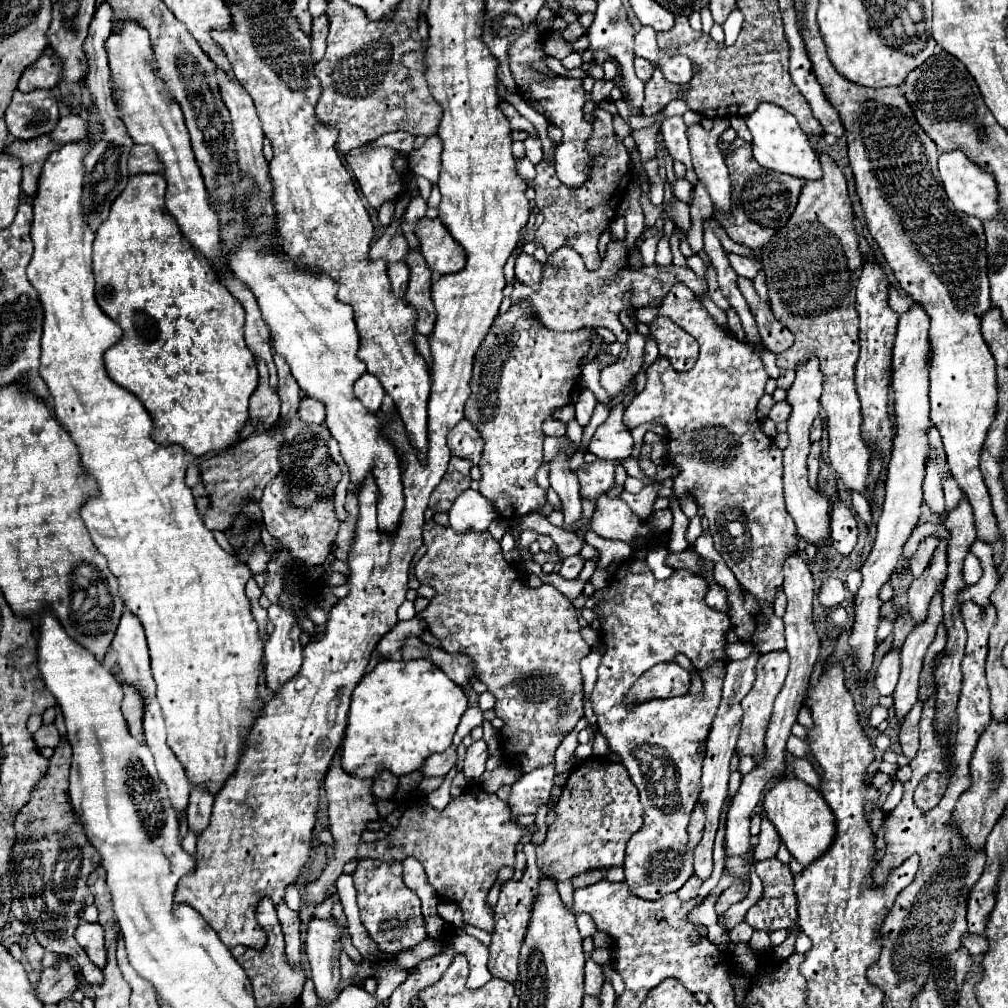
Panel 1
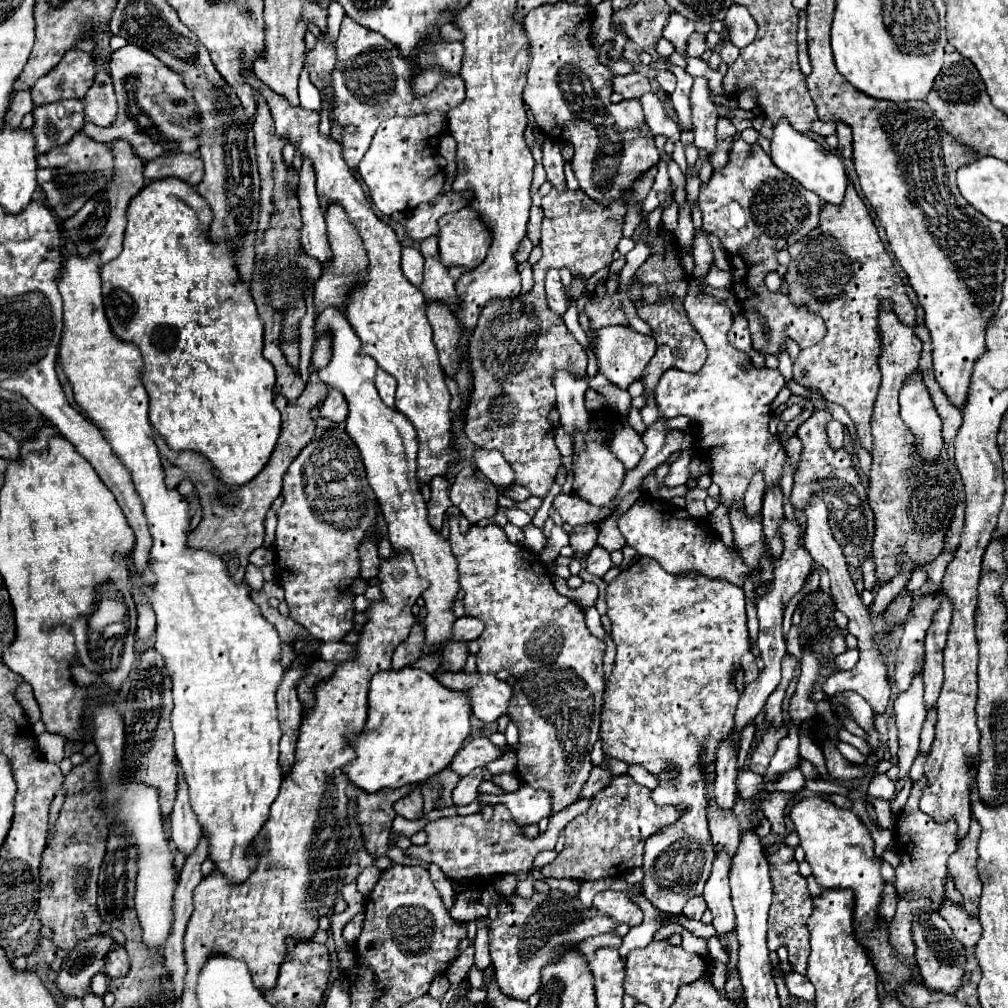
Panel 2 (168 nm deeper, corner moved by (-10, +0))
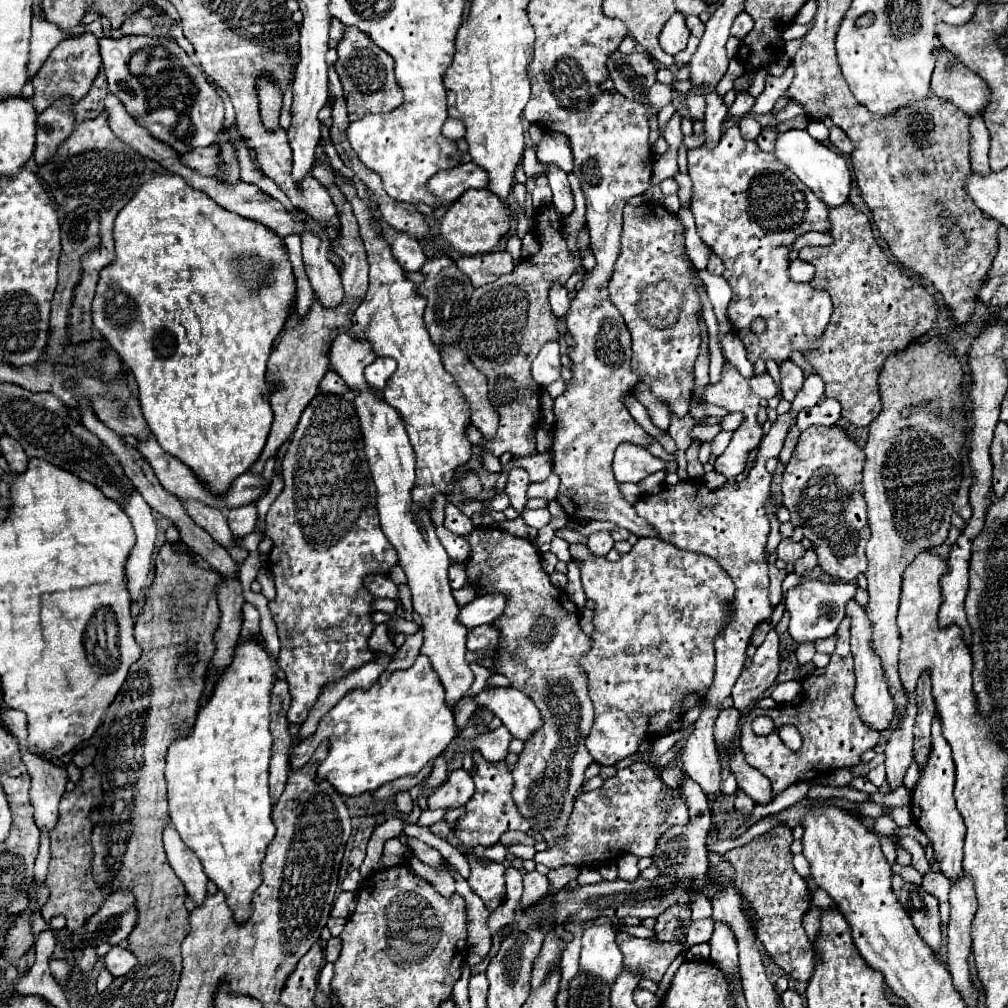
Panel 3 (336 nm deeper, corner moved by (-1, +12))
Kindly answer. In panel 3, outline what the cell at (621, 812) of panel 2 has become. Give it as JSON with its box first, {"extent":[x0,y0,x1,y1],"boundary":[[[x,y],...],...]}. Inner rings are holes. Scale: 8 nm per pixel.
{"extent":[534,763,688,869],"boundary":[[[632,763],[620,769],[614,777],[606,779],[600,789],[582,793],[574,801],[566,835],[554,843],[554,847],[538,851],[534,863],[542,863],[550,869],[562,865],[576,867],[600,867],[624,853],[636,857],[650,857],[654,853],[658,835],[670,825],[686,825],[688,809],[678,791],[666,787],[660,775],[646,763]]]}

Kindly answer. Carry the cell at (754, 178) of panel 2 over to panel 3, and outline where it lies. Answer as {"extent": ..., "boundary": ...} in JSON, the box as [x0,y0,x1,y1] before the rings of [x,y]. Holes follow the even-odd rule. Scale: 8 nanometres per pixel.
{"extent":[688,127,832,363],"boundary":[[[728,127],[726,129],[726,133],[722,135],[722,139],[720,139],[720,143],[716,145],[716,149],[714,151],[708,151],[708,149],[704,149],[704,147],[698,147],[698,149],[692,149],[692,151],[688,151],[688,175],[690,175],[690,179],[692,179],[692,205],[690,205],[690,209],[692,209],[692,215],[694,215],[694,219],[696,219],[696,229],[698,229],[698,235],[700,235],[700,239],[722,259],[722,263],[724,263],[724,273],[722,273],[722,277],[728,281],[728,285],[732,287],[732,301],[730,301],[730,305],[728,305],[728,317],[730,317],[730,321],[736,325],[736,335],[744,341],[744,345],[746,345],[746,353],[748,353],[748,359],[754,363],[756,359],[774,359],[776,363],[782,363],[784,359],[788,359],[790,357],[790,351],[792,349],[798,349],[798,351],[806,351],[806,347],[818,347],[818,337],[822,335],[822,331],[824,331],[824,327],[826,327],[826,323],[828,323],[828,319],[830,319],[830,311],[832,311],[832,303],[830,303],[830,295],[826,295],[826,291],[816,291],[816,289],[812,289],[808,283],[794,283],[790,277],[788,277],[788,273],[786,273],[786,269],[788,269],[788,253],[790,253],[790,249],[788,249],[788,245],[798,237],[798,235],[802,235],[802,233],[808,233],[808,231],[822,231],[822,233],[826,233],[828,231],[828,207],[786,167],[786,165],[782,165],[778,159],[776,159],[776,155],[774,153],[764,153],[764,151],[760,151],[758,149],[758,145],[756,145],[756,141],[748,141],[748,139],[744,139],[742,135],[740,135],[740,129],[738,127]],[[754,317],[762,317],[762,319],[766,319],[766,331],[762,333],[762,335],[754,335],[752,331],[750,331],[750,321],[754,319]]]}

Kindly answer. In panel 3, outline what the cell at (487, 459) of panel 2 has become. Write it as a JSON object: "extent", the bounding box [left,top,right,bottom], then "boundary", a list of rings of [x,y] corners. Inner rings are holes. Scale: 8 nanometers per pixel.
{"extent":[506,467,530,513],"boundary":[[[514,467],[514,469],[508,471],[506,495],[510,497],[510,503],[512,503],[512,507],[514,507],[518,513],[522,513],[524,503],[526,503],[526,499],[528,499],[528,497],[526,497],[528,483],[530,483],[530,479],[528,479],[528,473],[526,473],[524,469]]]}

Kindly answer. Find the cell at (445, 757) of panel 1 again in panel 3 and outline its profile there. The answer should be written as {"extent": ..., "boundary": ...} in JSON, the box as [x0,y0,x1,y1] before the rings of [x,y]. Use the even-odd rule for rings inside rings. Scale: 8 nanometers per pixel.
{"extent":[472,725,512,761],"boundary":[[[502,725],[494,731],[486,731],[486,733],[478,733],[472,739],[472,749],[480,751],[484,755],[486,761],[500,761],[506,757],[508,753],[508,743],[510,743],[512,735],[510,731]]]}

